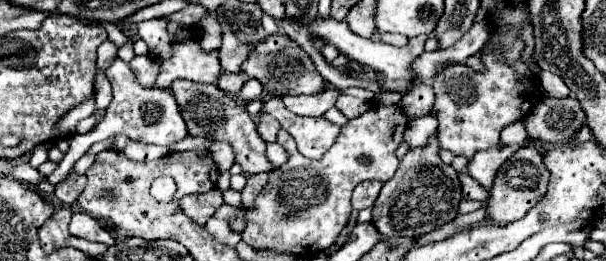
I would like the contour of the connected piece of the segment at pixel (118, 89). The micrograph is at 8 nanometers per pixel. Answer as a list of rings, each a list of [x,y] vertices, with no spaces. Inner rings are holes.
[[[114,58],[110,62],[110,66],[106,68],[106,76],[112,84],[112,102],[110,106],[106,108],[106,114],[102,118],[102,122],[98,122],[94,126],[92,132],[88,134],[74,134],[72,138],[68,138],[70,142],[70,150],[64,154],[62,162],[58,164],[56,172],[52,172],[48,176],[48,182],[50,184],[58,184],[74,166],[74,162],[84,156],[84,152],[94,144],[94,142],[102,142],[114,134],[124,134],[128,136],[130,140],[136,140],[136,142],[144,142],[144,144],[158,144],[158,146],[166,146],[166,148],[172,148],[176,142],[180,142],[182,138],[188,136],[186,132],[186,124],[178,112],[178,106],[176,106],[176,100],[172,96],[170,90],[160,90],[160,88],[142,88],[132,70],[128,68],[126,62],[122,62],[120,58]]]

